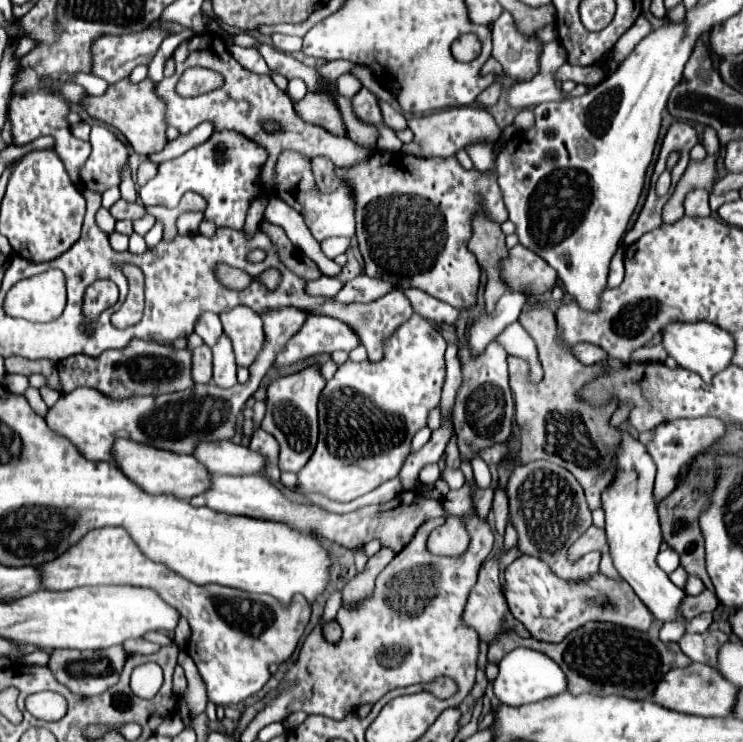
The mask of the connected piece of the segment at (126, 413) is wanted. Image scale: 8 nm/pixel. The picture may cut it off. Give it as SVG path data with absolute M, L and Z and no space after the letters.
M277 308L275 312L263 312L267 344L263 354L257 356L255 366L251 366L249 380L245 384L237 384L233 388L219 388L217 384L195 384L183 392L169 392L159 396L133 396L125 400L115 400L93 388L75 388L69 394L63 394L53 408L49 408L45 420L51 430L69 438L77 450L89 458L99 462L115 464L113 444L119 438L129 438L139 444L147 444L153 448L177 452L177 454L193 454L199 442L219 442L231 440L239 426L239 416L249 400L249 396L259 388L261 378L271 368L275 352L287 344L287 340L299 332L307 314L299 308Z

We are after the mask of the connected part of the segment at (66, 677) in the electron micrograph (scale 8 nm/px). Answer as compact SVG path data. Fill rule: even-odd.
M111 646L111 648L103 648L103 650L83 650L83 652L53 650L49 668L55 672L55 678L61 684L71 688L71 692L83 694L83 696L93 696L93 694L105 692L119 680L119 672L123 670L125 660L127 660L127 654L125 654L123 646Z

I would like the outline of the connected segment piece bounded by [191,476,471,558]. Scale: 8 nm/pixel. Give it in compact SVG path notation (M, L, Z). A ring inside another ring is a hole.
M213 476L213 486L211 492L205 492L203 496L191 498L193 506L207 506L217 512L225 514L243 514L249 518L261 518L261 520L273 520L273 522L285 522L291 528L297 528L307 534L319 534L321 538L327 538L339 546L345 546L349 550L355 550L371 540L379 540L381 548L389 548L395 554L399 554L407 542L415 536L417 528L427 522L429 518L445 518L443 524L443 550L435 550L439 556L451 556L455 558L457 554L465 554L469 546L469 534L465 528L465 522L459 520L457 516L451 516L445 512L441 500L425 498L423 494L415 490L407 490L397 494L391 502L385 504L373 504L359 508L349 514L333 514L327 512L319 506L311 504L297 504L291 502L289 498L283 496L283 492L269 482L265 476Z

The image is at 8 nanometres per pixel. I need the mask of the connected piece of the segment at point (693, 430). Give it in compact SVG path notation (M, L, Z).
M709 416L703 420L671 420L667 424L659 424L653 430L651 440L645 444L649 456L657 464L657 478L655 478L655 492L653 492L655 500L661 500L663 496L667 496L667 492L675 488L675 478L679 470L691 462L691 456L697 456L699 452L703 452L703 448L707 448L711 440L717 440L719 436L723 436L723 432L725 432L725 424L721 420L711 420Z

